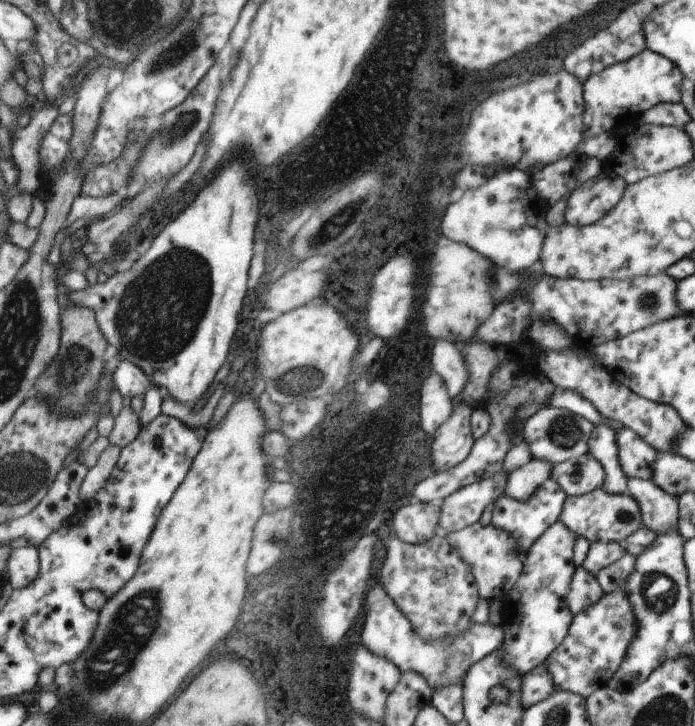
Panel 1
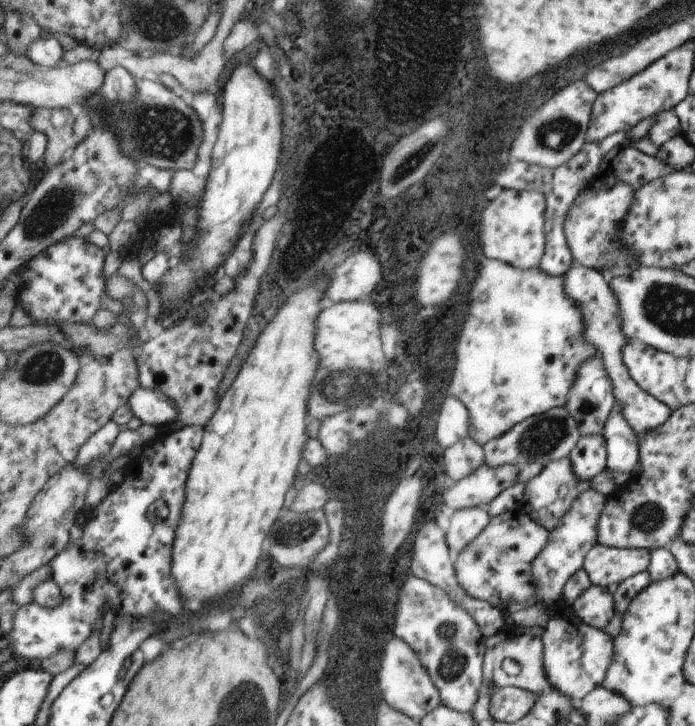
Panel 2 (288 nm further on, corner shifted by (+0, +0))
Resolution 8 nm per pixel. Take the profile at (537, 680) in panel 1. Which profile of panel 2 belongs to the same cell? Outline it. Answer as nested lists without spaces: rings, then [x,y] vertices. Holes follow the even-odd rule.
[[[551,616],[543,628],[543,666],[551,686],[573,700],[573,706],[603,684],[605,674],[613,662],[613,638],[597,628],[585,626],[577,616]]]

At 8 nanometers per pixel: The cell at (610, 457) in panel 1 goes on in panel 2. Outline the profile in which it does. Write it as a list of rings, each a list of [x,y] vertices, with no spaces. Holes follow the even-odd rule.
[[[599,354],[583,360],[575,372],[575,382],[571,384],[571,390],[569,390],[569,398],[567,398],[567,404],[563,406],[577,422],[579,426],[579,434],[581,436],[591,436],[591,434],[601,434],[603,432],[603,426],[605,426],[605,420],[611,412],[615,404],[615,396],[613,396],[613,382],[609,378],[609,372],[605,370],[605,364],[603,364],[603,358]]]

